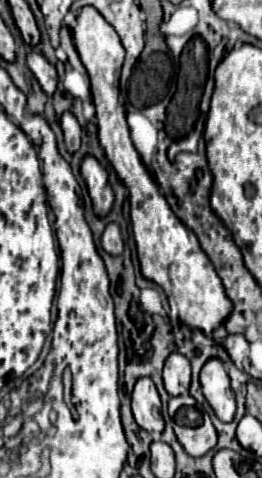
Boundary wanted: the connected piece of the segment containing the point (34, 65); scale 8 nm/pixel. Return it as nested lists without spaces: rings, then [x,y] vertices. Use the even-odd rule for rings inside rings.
[[[32,51],[32,53],[28,55],[28,67],[30,67],[30,71],[34,73],[34,77],[38,79],[42,91],[44,91],[46,95],[54,95],[56,85],[58,85],[56,67],[50,65],[50,63],[42,57],[42,53],[38,53],[38,51]]]

